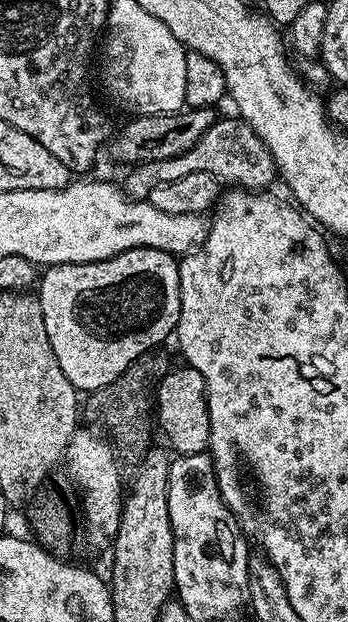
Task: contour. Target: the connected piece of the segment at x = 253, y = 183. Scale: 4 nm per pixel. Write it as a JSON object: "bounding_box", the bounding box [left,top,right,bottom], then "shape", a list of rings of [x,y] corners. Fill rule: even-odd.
{"bounding_box":[123,118,279,200],"shape":[[[217,118],[190,149],[181,152],[177,157],[138,163],[131,171],[134,172],[126,178],[125,184],[123,183],[125,195],[130,196],[132,200],[148,200],[155,186],[163,182],[175,182],[187,174],[211,174],[216,180],[229,186],[250,190],[268,189],[269,183],[273,179],[276,181],[279,173],[267,146],[244,120],[232,119]]]}

